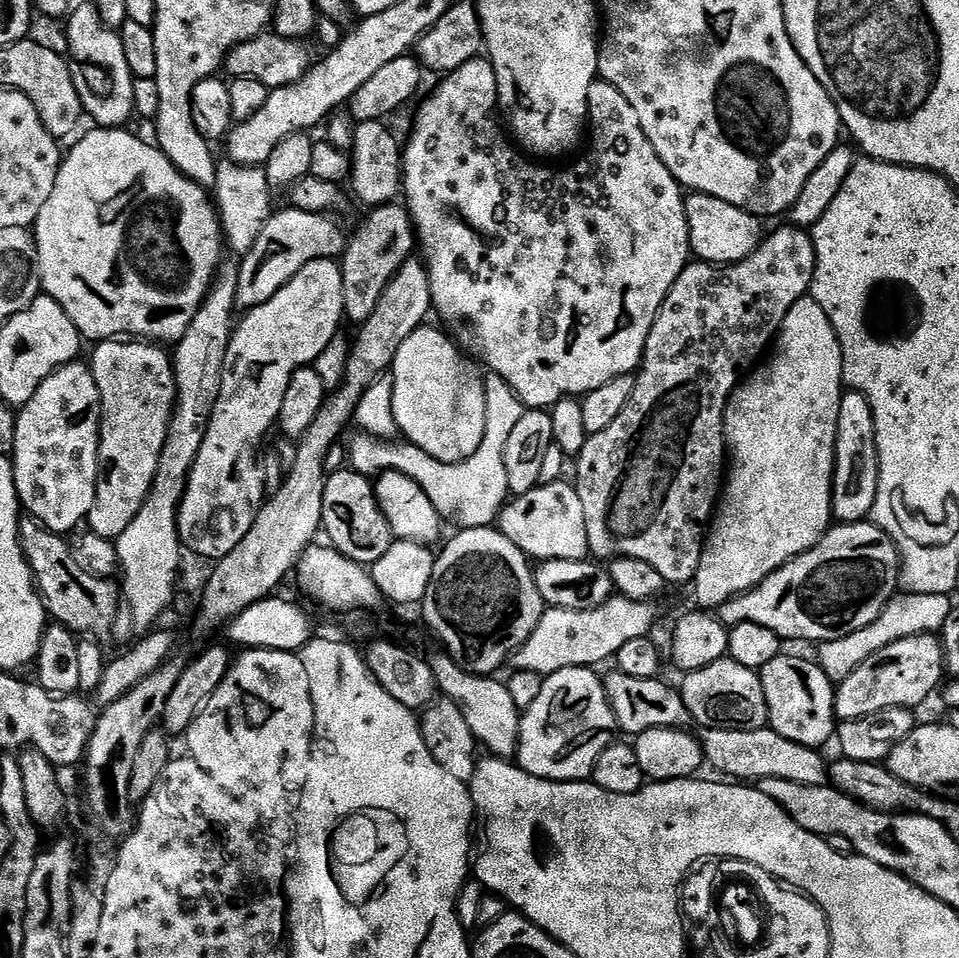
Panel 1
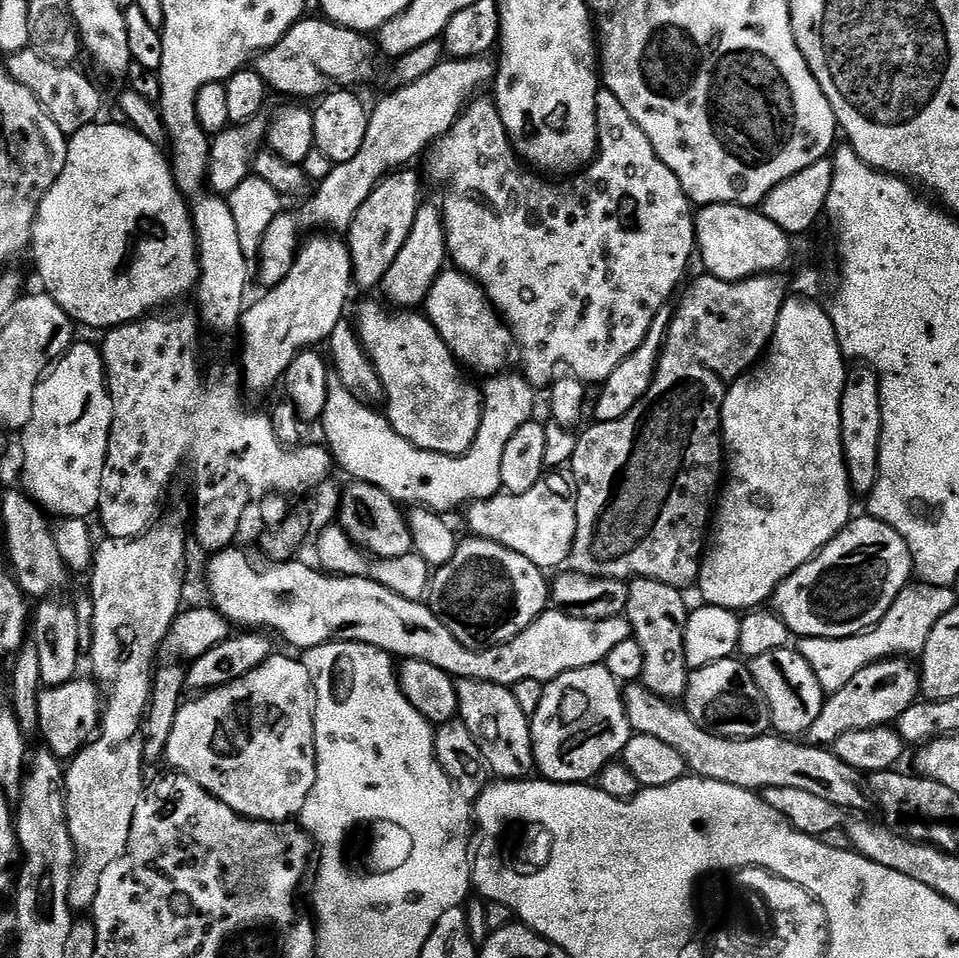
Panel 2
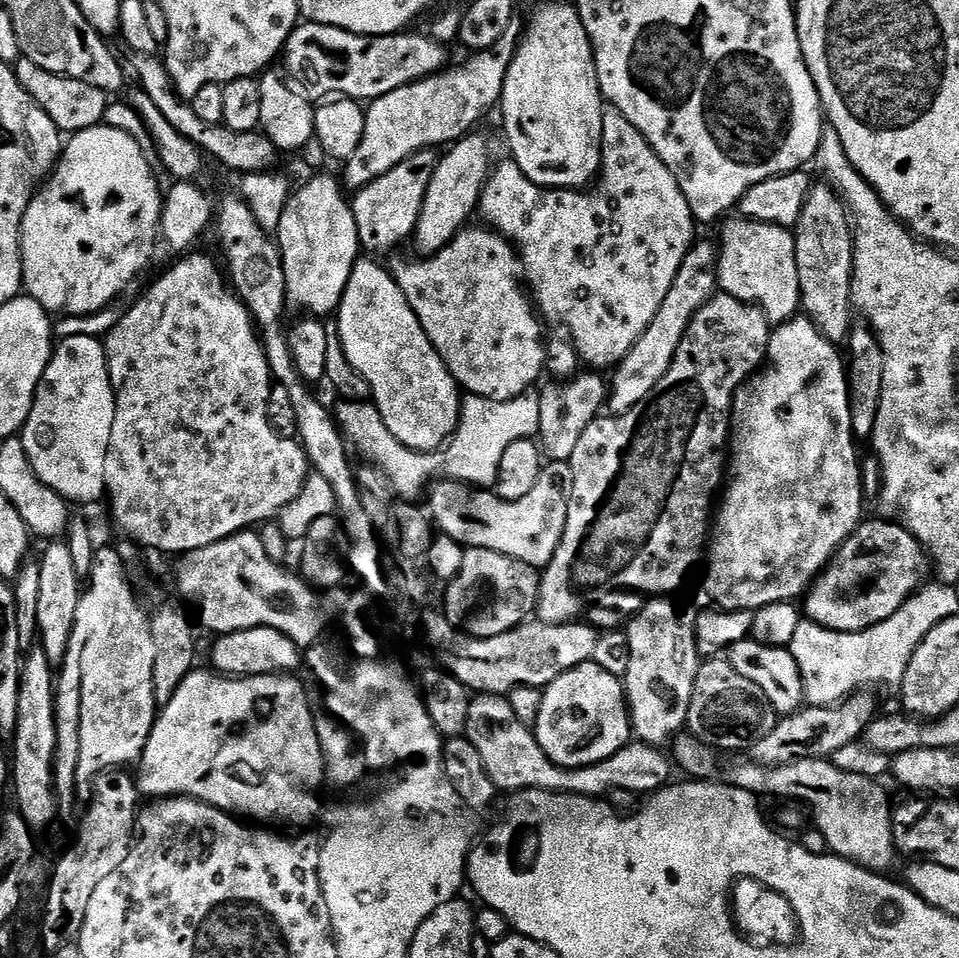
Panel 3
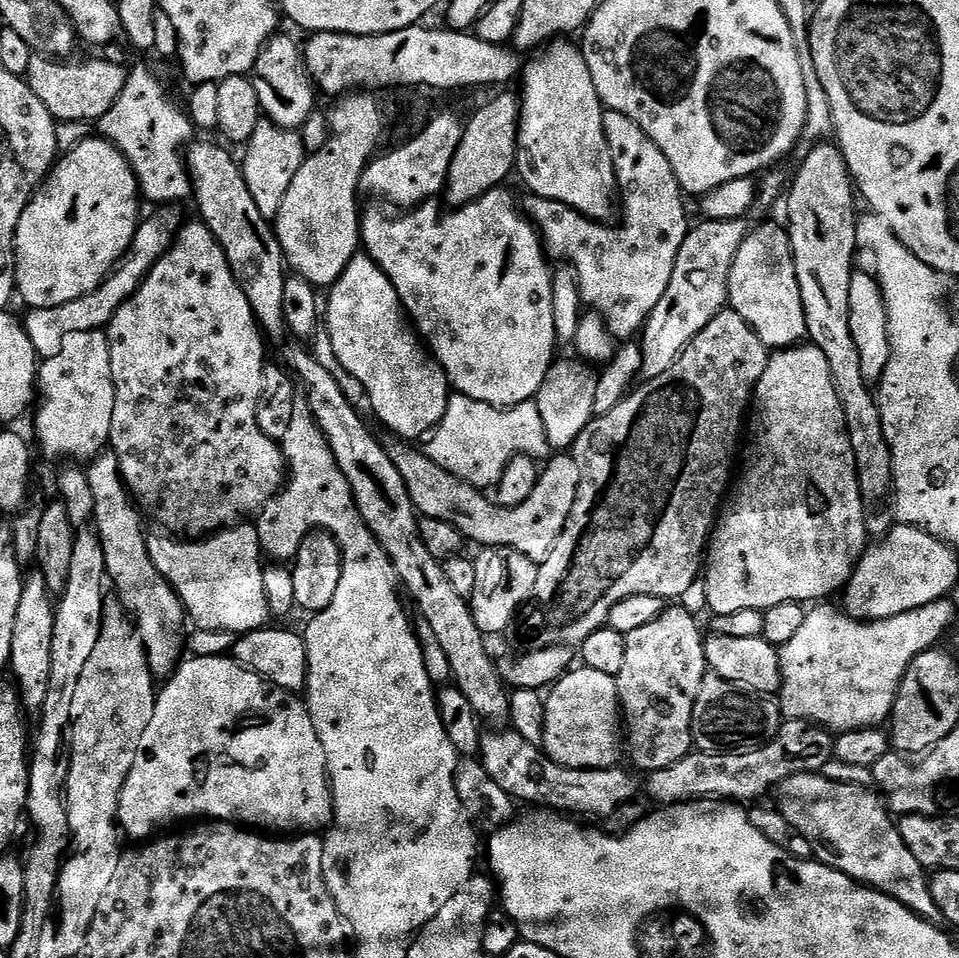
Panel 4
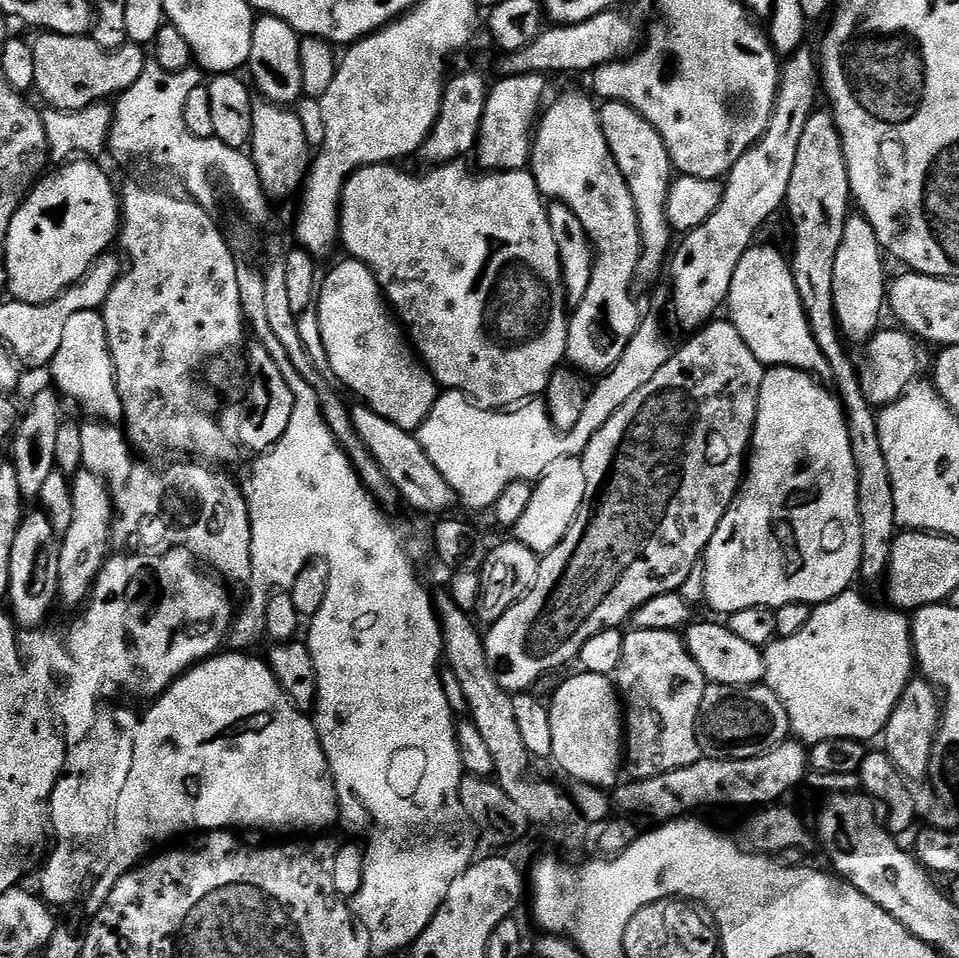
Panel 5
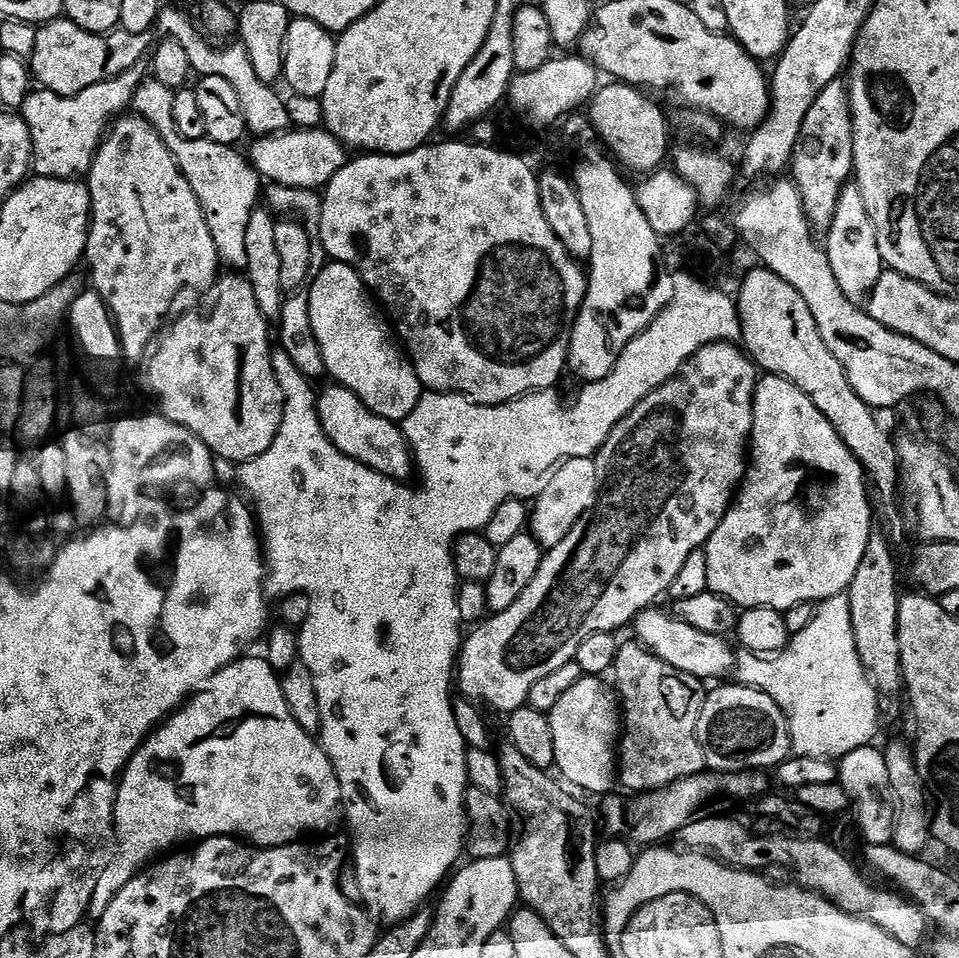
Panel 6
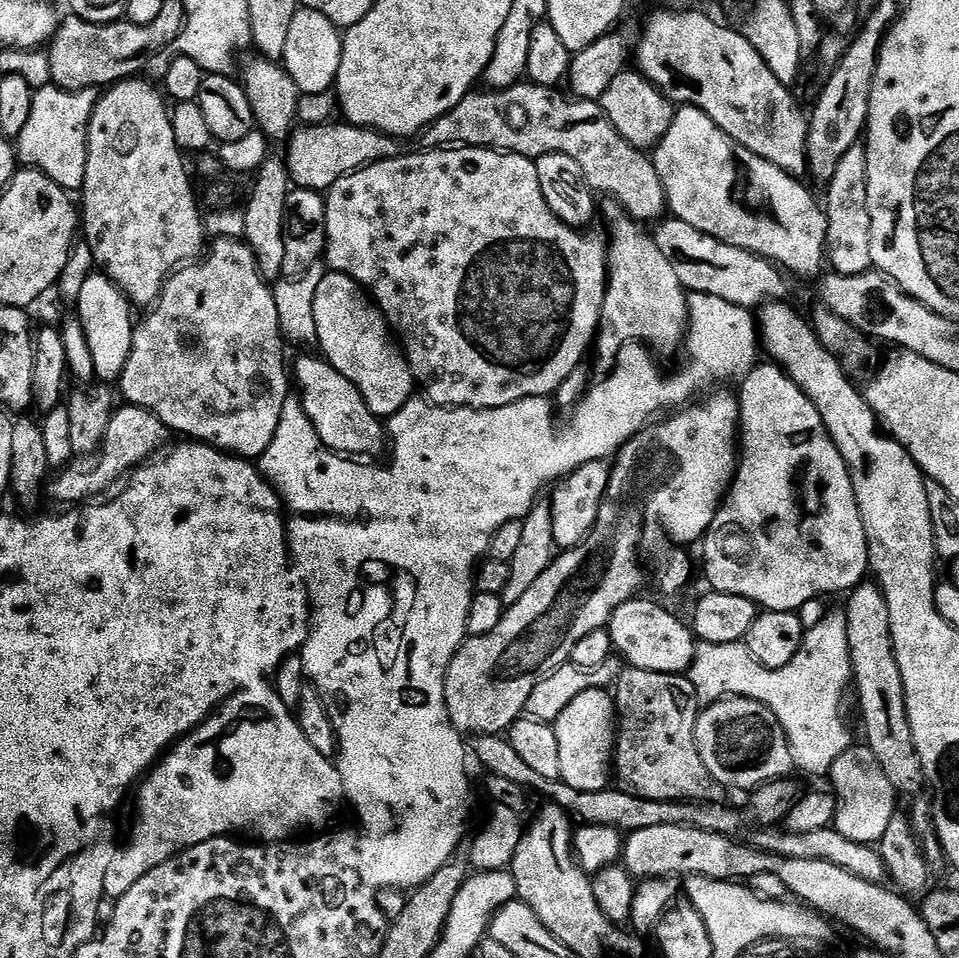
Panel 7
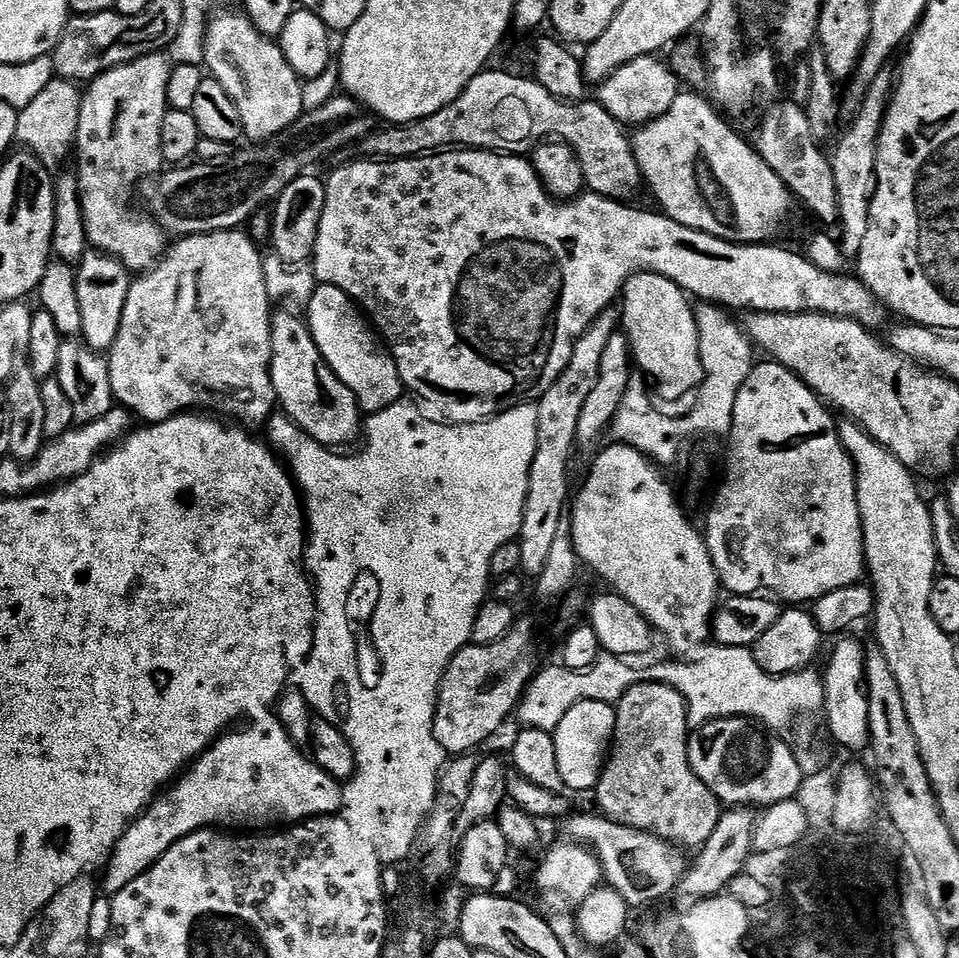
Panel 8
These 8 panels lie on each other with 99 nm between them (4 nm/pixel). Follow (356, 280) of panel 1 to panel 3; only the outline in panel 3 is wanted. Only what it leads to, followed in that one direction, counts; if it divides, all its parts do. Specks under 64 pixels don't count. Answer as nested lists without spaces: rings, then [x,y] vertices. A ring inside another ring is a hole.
[[[435,151],[415,152],[410,158],[398,162],[394,170],[382,174],[382,178],[359,189],[353,195],[356,197],[351,197],[350,203],[354,222],[358,226],[360,247],[365,253],[384,258],[380,256],[394,251],[407,236],[409,239],[415,233],[416,223],[422,214],[422,204],[430,186],[430,178],[436,169],[438,156],[432,152]]]

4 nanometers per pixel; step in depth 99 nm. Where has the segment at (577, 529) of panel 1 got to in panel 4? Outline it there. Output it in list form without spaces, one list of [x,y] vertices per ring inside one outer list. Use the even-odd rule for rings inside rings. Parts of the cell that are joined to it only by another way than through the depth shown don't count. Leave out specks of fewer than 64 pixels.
[[[404,442],[396,443],[400,444],[389,443],[387,452],[393,460],[394,466],[398,468],[398,473],[402,474],[406,490],[409,491],[413,505],[421,517],[429,516],[430,518],[438,518],[442,522],[450,522],[450,526],[454,526],[462,533],[465,541],[472,543],[473,540],[476,544],[484,544],[480,546],[483,546],[485,549],[513,548],[522,554],[526,554],[526,558],[533,560],[537,566],[543,564],[552,547],[558,542],[558,538],[570,518],[570,510],[574,510],[574,498],[578,498],[580,471],[578,470],[578,462],[575,455],[553,455],[547,461],[549,464],[543,465],[540,481],[534,486],[534,494],[530,494],[530,498],[526,498],[526,502],[522,502],[522,506],[502,508],[499,504],[489,499],[489,497],[488,501],[484,497],[487,495],[483,491],[476,489],[473,484],[467,484],[465,480],[459,480],[456,476],[449,474],[445,468],[438,466],[438,462],[434,462],[431,456],[425,454],[421,449],[420,453],[416,446],[409,446]]]

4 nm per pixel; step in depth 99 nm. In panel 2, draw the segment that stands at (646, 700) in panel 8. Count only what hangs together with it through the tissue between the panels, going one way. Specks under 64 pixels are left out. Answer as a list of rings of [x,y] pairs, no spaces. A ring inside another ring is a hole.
[[[636,578],[628,584],[626,619],[638,646],[642,646],[642,683],[663,700],[673,702],[683,697],[690,671],[684,645],[690,604],[684,601],[684,595],[681,589],[648,578]]]

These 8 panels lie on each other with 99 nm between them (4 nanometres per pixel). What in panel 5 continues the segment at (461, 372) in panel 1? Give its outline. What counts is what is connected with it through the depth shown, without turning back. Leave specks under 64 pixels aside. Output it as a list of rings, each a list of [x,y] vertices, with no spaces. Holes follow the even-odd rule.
[[[344,258],[329,270],[325,280],[323,277],[316,308],[328,359],[327,371],[332,371],[354,395],[364,399],[361,401],[367,407],[382,414],[382,418],[415,433],[434,406],[438,385],[390,311],[376,275],[361,260]]]

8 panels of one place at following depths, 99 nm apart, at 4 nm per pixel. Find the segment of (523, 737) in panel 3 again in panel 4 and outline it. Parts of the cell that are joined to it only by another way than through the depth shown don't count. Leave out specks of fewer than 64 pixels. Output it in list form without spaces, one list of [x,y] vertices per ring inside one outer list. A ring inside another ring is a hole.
[[[505,730],[505,732],[485,731],[480,738],[479,763],[483,764],[489,781],[497,784],[508,796],[516,800],[525,800],[532,806],[543,806],[556,814],[569,817],[580,816],[585,821],[602,822],[620,804],[635,800],[642,792],[642,784],[636,781],[635,771],[627,772],[624,766],[614,768],[571,768],[562,766],[548,757],[539,744],[526,742],[522,734]]]

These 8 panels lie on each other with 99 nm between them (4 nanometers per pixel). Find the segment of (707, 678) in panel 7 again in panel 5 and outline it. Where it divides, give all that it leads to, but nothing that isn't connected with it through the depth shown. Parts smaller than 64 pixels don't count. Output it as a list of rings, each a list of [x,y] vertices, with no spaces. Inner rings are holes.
[[[856,590],[843,592],[838,598],[815,605],[812,617],[798,634],[777,638],[763,649],[766,686],[782,702],[795,739],[808,746],[834,738],[871,742],[883,733],[894,706],[914,676],[911,619],[903,611],[884,608],[871,608]]]

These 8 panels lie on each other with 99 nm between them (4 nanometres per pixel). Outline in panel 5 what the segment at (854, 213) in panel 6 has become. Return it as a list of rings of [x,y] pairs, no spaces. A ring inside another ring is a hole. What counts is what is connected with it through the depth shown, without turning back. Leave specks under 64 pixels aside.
[[[862,214],[849,215],[842,246],[838,250],[836,259],[834,306],[841,333],[853,345],[854,343],[860,346],[867,345],[868,341],[881,331],[880,319],[883,318],[884,312],[886,316],[886,280],[884,284],[883,259],[885,260],[885,257],[878,242],[878,234],[874,234],[874,226],[870,226],[870,222]]]

